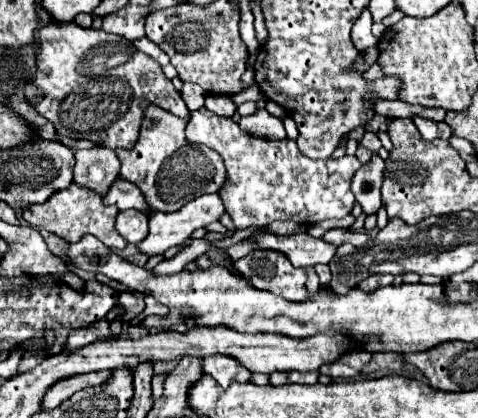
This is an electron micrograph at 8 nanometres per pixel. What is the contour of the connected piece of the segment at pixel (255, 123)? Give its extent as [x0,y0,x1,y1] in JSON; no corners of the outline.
[239,109,287,139]

